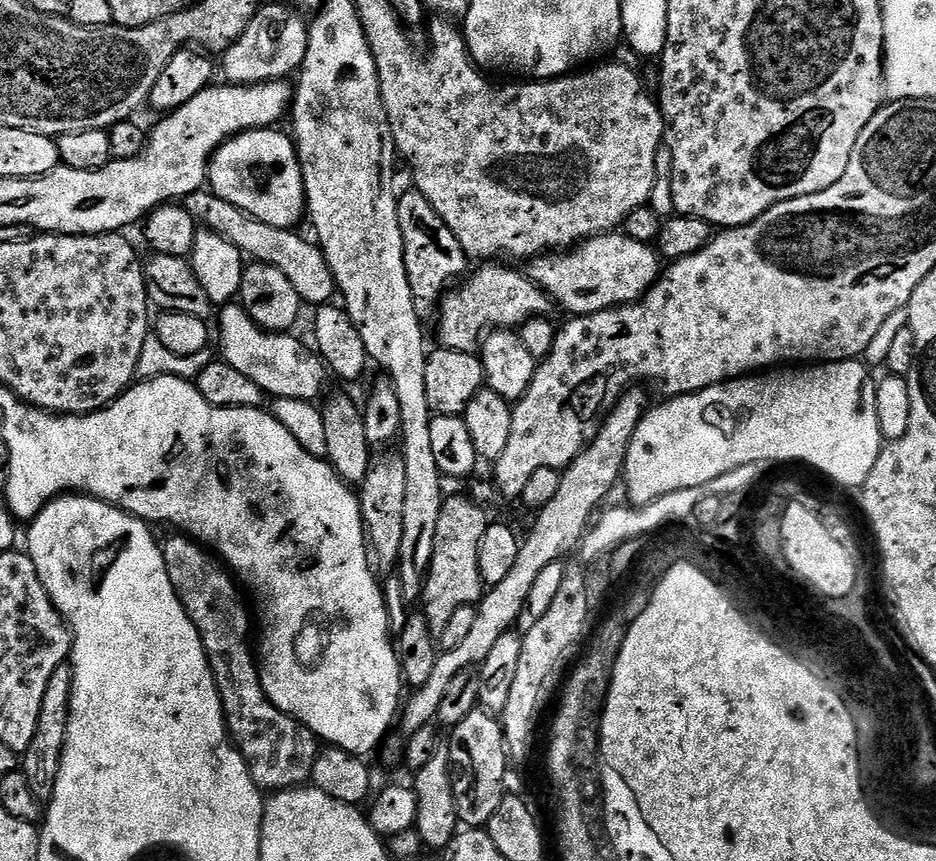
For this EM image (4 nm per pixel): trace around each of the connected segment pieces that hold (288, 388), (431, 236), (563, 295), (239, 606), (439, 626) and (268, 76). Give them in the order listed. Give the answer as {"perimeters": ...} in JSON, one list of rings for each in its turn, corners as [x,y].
{"perimeters":[[[[233,302],[221,307],[220,348],[224,351],[222,360],[246,374],[269,397],[298,398],[315,401],[324,388],[326,365],[311,347],[308,348],[292,334],[277,334],[264,331],[247,315],[239,303]]],[[[415,190],[401,191],[396,205],[398,227],[402,229],[406,274],[410,278],[410,294],[414,298],[418,314],[422,318],[428,318],[431,312],[433,315],[450,286],[455,285],[469,271],[470,258],[462,250],[458,238],[454,238],[454,230],[450,230],[450,226],[438,218],[438,212],[434,206],[430,206],[430,202],[426,202],[422,193]]],[[[613,230],[605,232],[603,236],[591,236],[588,240],[582,240],[579,244],[555,254],[533,256],[527,261],[526,274],[559,307],[561,304],[568,314],[585,316],[607,308],[621,308],[622,305],[632,304],[646,295],[662,275],[662,260],[652,244],[643,244],[624,235],[623,231]]],[[[172,534],[168,541],[163,541],[162,547],[164,549],[164,561],[166,562],[166,570],[170,574],[170,582],[176,591],[176,597],[182,602],[182,606],[187,610],[188,617],[194,622],[194,626],[198,630],[198,634],[202,638],[202,646],[206,650],[206,658],[208,664],[212,667],[214,674],[214,682],[216,689],[220,695],[220,701],[224,707],[224,720],[228,723],[228,735],[233,744],[242,754],[242,758],[246,762],[246,766],[250,770],[250,774],[254,778],[254,782],[265,793],[275,794],[277,792],[285,792],[287,788],[299,788],[307,785],[312,778],[312,771],[314,770],[314,762],[317,754],[322,750],[318,743],[318,738],[309,730],[304,724],[299,724],[292,716],[287,716],[282,710],[278,710],[274,706],[274,702],[270,702],[270,698],[266,698],[266,690],[262,690],[262,682],[260,681],[260,669],[258,667],[257,657],[254,655],[254,648],[248,645],[248,612],[250,616],[250,608],[244,605],[244,600],[240,597],[241,589],[238,587],[237,581],[234,579],[233,573],[209,549],[201,546],[197,541],[183,535]]],[[[449,495],[442,506],[442,514],[438,514],[438,530],[434,534],[434,554],[430,558],[428,573],[424,579],[424,590],[422,593],[422,615],[428,619],[428,625],[432,635],[439,637],[442,630],[446,630],[450,617],[454,610],[462,606],[475,606],[483,598],[486,586],[482,582],[482,574],[478,570],[478,546],[482,542],[482,534],[486,534],[490,517],[484,513],[485,505],[472,499],[471,495],[464,496]]],[[[287,3],[268,4],[256,9],[250,26],[223,53],[224,76],[229,84],[265,84],[268,80],[282,80],[299,69],[306,58],[308,24],[301,13]]]]}

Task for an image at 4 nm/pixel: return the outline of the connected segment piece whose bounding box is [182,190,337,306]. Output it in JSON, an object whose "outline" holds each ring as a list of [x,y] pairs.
{"outline":[[[208,191],[195,192],[184,197],[182,201],[197,225],[214,230],[216,234],[226,238],[226,242],[238,246],[238,250],[244,253],[245,257],[261,264],[277,267],[289,278],[291,285],[297,290],[305,305],[323,306],[337,295],[332,271],[319,244],[311,239],[303,240],[298,234],[299,231],[279,228],[275,222],[268,221],[267,224],[264,220],[255,220],[250,213],[243,212],[243,210],[248,210],[241,207],[239,203],[238,205],[231,204],[230,201],[223,200],[222,197],[215,196],[214,193]]]}

